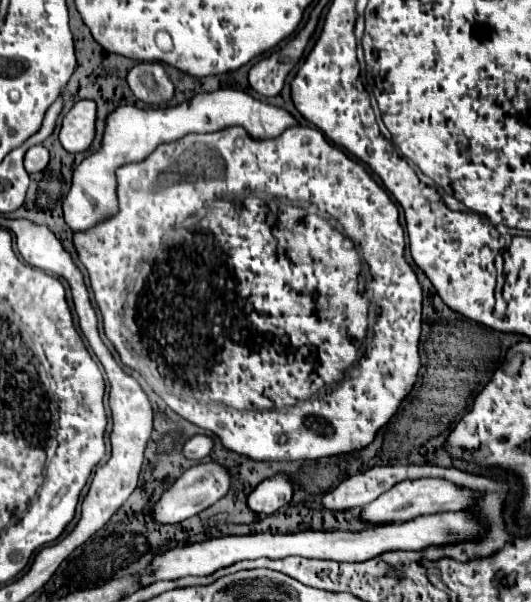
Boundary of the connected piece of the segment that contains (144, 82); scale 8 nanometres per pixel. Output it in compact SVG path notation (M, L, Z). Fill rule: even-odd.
M138 63L138 65L134 65L128 71L126 81L128 81L132 93L140 101L144 101L146 105L166 103L174 95L174 85L168 79L168 75L160 63Z

